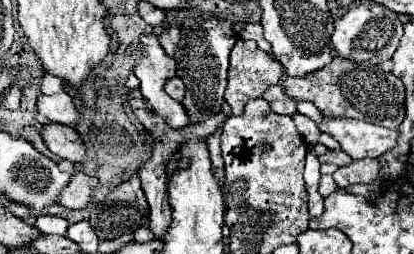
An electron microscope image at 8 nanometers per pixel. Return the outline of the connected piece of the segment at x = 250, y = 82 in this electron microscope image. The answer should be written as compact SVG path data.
M237 38L235 46L231 50L231 66L229 66L227 90L225 90L225 100L231 106L231 114L243 112L245 104L249 100L253 100L253 98L259 98L269 86L281 84L283 82L283 74L285 74L283 66L277 60L273 60L271 56L267 56L265 52L261 52L255 42Z

